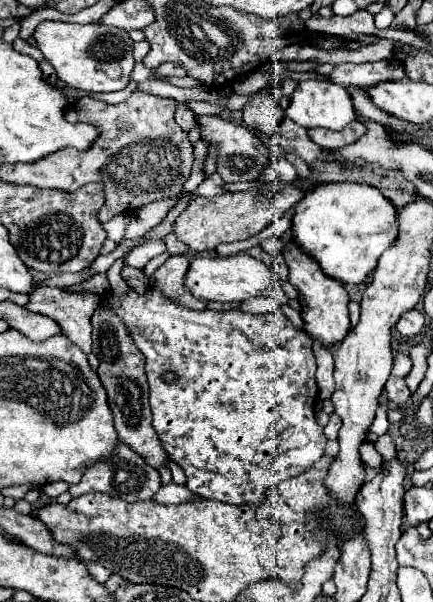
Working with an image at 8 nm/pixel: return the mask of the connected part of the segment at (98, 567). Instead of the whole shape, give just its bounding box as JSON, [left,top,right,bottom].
[87,561,111,584]

